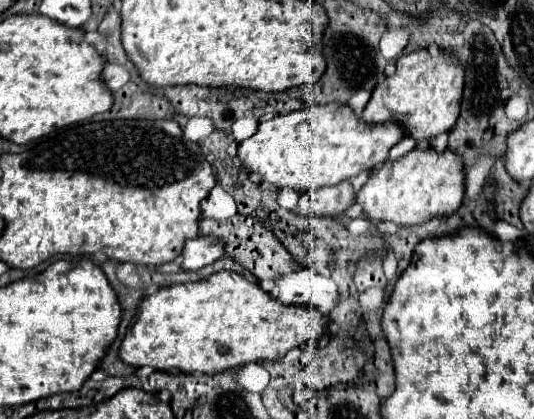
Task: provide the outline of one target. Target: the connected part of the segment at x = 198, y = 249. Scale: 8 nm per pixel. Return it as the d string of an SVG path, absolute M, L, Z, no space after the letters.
M195 237L185 241L185 247L181 251L181 269L185 271L193 271L193 269L201 269L205 265L211 265L213 261L217 261L223 255L223 243L217 237Z

